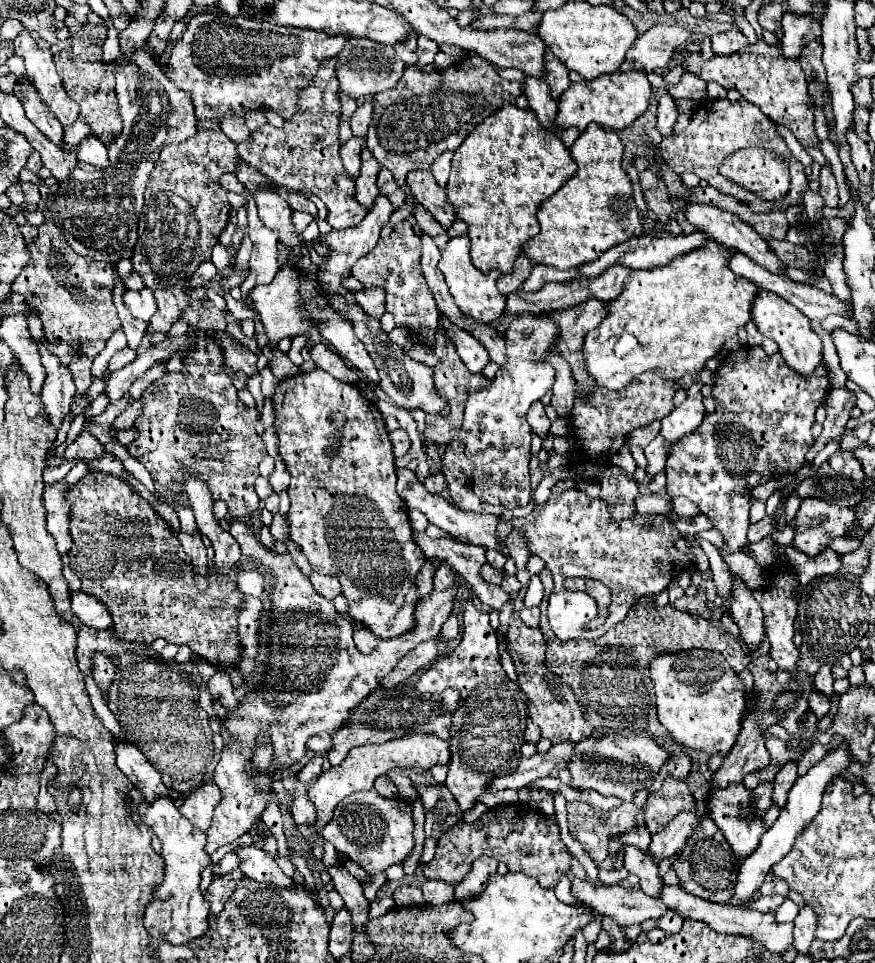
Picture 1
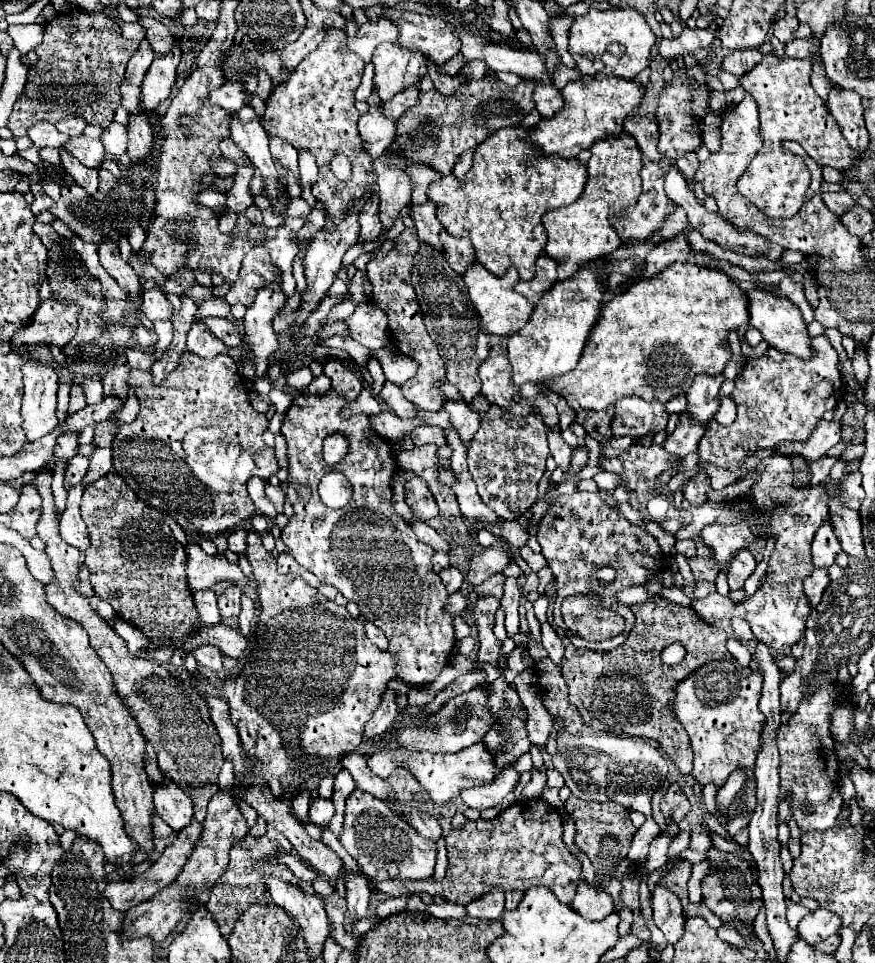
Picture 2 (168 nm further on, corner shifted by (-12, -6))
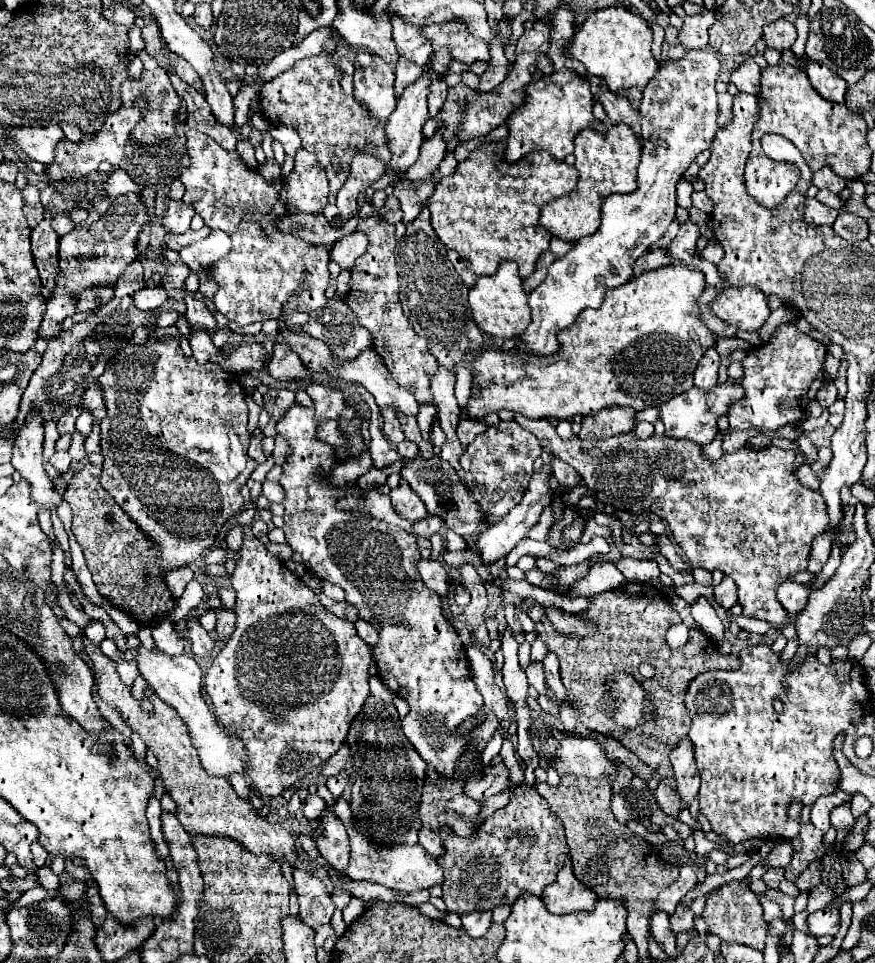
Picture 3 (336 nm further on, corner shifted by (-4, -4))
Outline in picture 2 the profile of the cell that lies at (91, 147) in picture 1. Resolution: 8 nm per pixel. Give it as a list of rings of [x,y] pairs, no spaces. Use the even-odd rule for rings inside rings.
[[[77,136],[77,138],[69,138],[63,148],[75,156],[81,164],[89,166],[89,168],[97,168],[103,160],[103,144],[99,140],[87,138],[87,136]]]

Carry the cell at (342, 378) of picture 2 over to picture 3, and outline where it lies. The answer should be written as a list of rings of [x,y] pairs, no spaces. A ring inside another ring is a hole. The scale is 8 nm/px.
[[[311,382],[307,384],[305,392],[315,400],[315,412],[317,412],[317,420],[329,420],[329,418],[339,418],[341,410],[343,410],[343,402],[345,402],[345,394],[337,388],[327,388],[325,384],[319,382]]]

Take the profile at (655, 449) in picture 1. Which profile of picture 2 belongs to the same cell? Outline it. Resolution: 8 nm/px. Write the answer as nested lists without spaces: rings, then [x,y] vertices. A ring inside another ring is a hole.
[[[685,410],[681,412],[673,434],[667,436],[663,448],[679,458],[685,458],[691,452],[697,452],[699,440],[705,436],[705,432],[707,432],[707,424],[693,422],[693,418],[689,418],[689,412]]]

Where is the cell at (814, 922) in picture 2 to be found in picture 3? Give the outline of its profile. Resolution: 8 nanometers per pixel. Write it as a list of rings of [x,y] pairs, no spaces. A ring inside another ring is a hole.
[[[817,910],[807,916],[807,926],[813,936],[835,936],[839,930],[839,912],[837,910]]]

